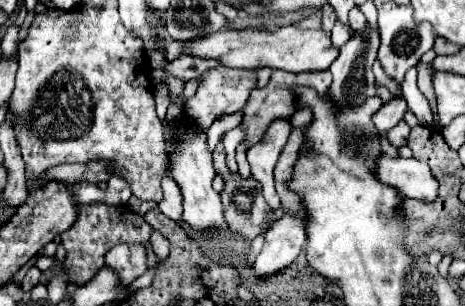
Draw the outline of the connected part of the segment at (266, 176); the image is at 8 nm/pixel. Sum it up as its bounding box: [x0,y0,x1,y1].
[247,120,291,210]

